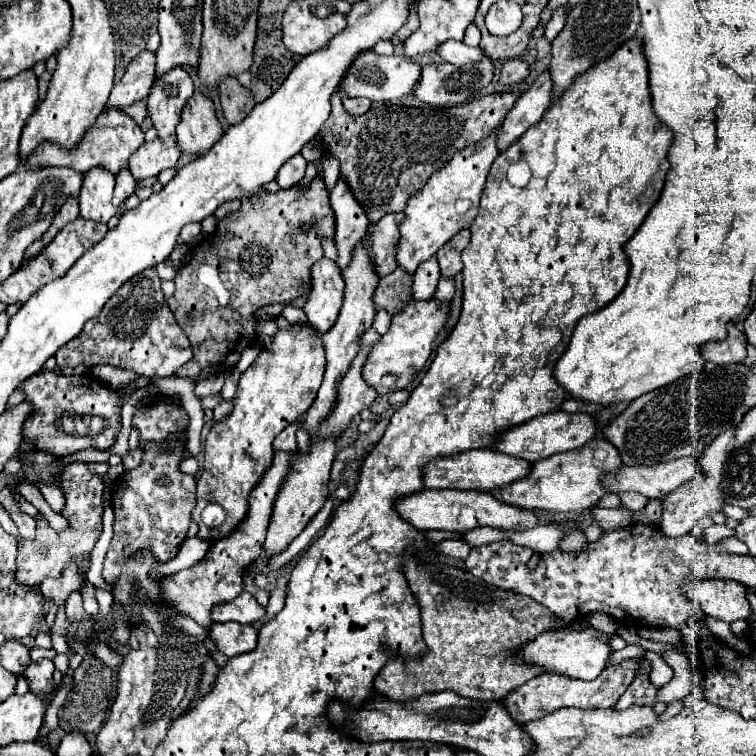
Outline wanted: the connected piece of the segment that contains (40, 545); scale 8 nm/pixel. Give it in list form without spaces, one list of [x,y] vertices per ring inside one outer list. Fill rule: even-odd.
[[[75,462],[65,468],[61,474],[61,490],[65,494],[67,506],[63,510],[63,516],[69,520],[71,528],[63,534],[57,534],[49,528],[47,520],[41,518],[37,524],[37,538],[32,541],[22,540],[19,538],[20,546],[17,550],[17,580],[27,586],[39,586],[45,576],[49,578],[59,578],[61,572],[65,570],[69,560],[75,560],[79,566],[79,574],[85,574],[81,560],[83,554],[89,554],[99,538],[101,530],[101,516],[103,516],[103,482],[101,476],[91,474],[87,470],[85,462]],[[44,551],[44,552],[41,552]]]

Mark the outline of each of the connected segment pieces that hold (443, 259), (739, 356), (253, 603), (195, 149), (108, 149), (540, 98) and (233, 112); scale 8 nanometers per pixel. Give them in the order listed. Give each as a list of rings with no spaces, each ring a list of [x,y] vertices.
[[[461,230],[447,244],[443,244],[443,248],[437,252],[441,278],[455,278],[461,272],[461,268],[463,268],[461,252],[469,244],[469,240],[471,240],[471,232],[469,230]]]
[[[729,324],[729,334],[725,340],[719,342],[705,342],[701,346],[701,354],[705,360],[713,364],[739,364],[747,356],[747,340],[745,334],[735,326]]]
[[[241,592],[241,596],[237,596],[231,602],[219,604],[213,608],[213,620],[215,622],[239,622],[239,624],[253,624],[257,620],[261,620],[265,616],[265,606],[261,606],[253,594],[249,592]]]
[[[195,92],[181,112],[181,122],[177,126],[177,148],[181,148],[183,154],[201,156],[207,154],[213,144],[221,140],[221,136],[223,128],[215,116],[213,102],[205,94]]]
[[[107,110],[97,116],[93,128],[89,128],[89,132],[85,132],[81,144],[77,144],[77,148],[73,148],[73,152],[61,152],[61,148],[57,148],[57,144],[43,144],[43,148],[37,148],[37,152],[33,152],[33,156],[29,156],[29,164],[23,164],[23,168],[35,170],[35,168],[45,168],[45,166],[73,166],[79,172],[89,172],[91,168],[105,168],[111,174],[116,175],[121,168],[127,168],[129,156],[143,142],[145,142],[143,130],[125,112]]]
[[[543,72],[537,82],[519,96],[517,104],[511,108],[511,112],[505,116],[503,124],[499,126],[497,134],[497,148],[499,152],[507,150],[527,128],[535,126],[545,110],[551,104],[551,76],[549,72]]]
[[[227,78],[221,86],[219,86],[219,94],[221,94],[221,106],[223,106],[223,114],[227,118],[229,124],[237,124],[241,120],[245,120],[245,116],[249,114],[249,110],[253,110],[253,94],[239,84],[237,78]]]

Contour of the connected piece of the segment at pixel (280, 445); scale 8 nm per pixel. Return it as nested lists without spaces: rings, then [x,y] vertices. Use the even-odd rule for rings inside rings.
[[[289,424],[273,442],[273,450],[281,450],[281,452],[293,452],[297,448],[297,440],[295,440],[295,432],[297,432],[297,424]]]

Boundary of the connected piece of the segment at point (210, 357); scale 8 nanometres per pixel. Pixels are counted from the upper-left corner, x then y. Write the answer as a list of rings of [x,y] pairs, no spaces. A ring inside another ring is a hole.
[[[315,178],[305,194],[301,194],[299,186],[289,188],[289,190],[279,190],[277,194],[269,194],[263,190],[255,192],[249,200],[243,200],[243,206],[239,212],[229,214],[223,220],[219,220],[217,232],[213,236],[209,236],[207,240],[199,242],[195,246],[193,258],[183,268],[177,270],[175,280],[173,280],[177,290],[171,298],[167,298],[169,310],[173,312],[177,324],[181,326],[181,330],[185,332],[185,336],[189,338],[189,342],[193,346],[193,358],[187,364],[183,364],[175,372],[175,376],[191,378],[193,382],[197,382],[197,380],[207,380],[213,374],[229,372],[237,366],[241,352],[247,346],[251,346],[257,338],[255,310],[261,306],[267,306],[267,304],[297,298],[303,290],[303,284],[309,282],[311,266],[323,258],[323,248],[321,248],[317,230],[335,230],[335,216],[329,206],[329,196],[327,196],[323,178]],[[201,264],[211,264],[211,266],[219,268],[221,282],[225,284],[225,288],[231,294],[227,306],[221,306],[217,302],[215,294],[197,282],[197,268]],[[195,292],[197,292],[197,320],[195,320],[195,312],[193,312]]]

